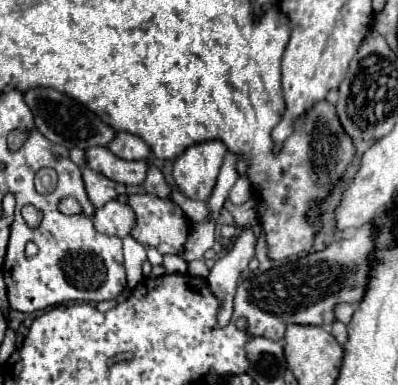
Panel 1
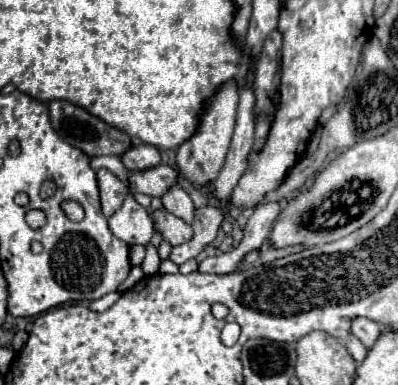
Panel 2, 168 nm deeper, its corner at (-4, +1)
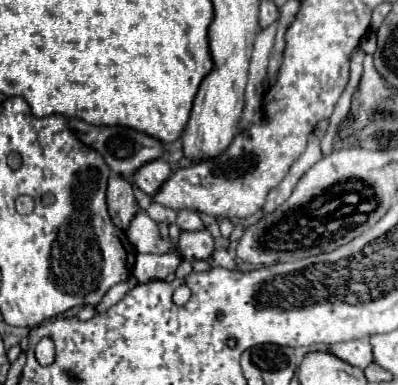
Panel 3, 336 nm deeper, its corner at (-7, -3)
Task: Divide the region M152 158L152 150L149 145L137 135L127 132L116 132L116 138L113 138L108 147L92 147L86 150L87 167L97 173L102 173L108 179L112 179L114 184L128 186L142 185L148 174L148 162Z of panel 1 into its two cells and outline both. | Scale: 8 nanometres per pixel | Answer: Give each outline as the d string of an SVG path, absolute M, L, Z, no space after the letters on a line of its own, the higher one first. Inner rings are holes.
M116 132L116 138L109 143L108 148L113 155L125 161L151 161L153 158L149 145L137 135L127 132Z
M92 147L86 150L86 166L102 173L114 184L142 185L148 174L148 160L125 161L109 151L108 147Z

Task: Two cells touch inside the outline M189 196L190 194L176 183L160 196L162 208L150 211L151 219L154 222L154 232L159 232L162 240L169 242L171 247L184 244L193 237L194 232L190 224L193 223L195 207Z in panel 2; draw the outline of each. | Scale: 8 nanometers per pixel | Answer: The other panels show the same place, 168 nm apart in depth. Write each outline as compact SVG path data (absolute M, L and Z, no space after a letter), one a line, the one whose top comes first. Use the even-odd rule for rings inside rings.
M176 183L165 194L160 196L160 200L165 210L190 225L193 223L195 207L189 196L190 194Z
M165 207L150 211L150 216L154 222L154 232L159 232L162 240L169 242L171 247L184 244L193 237L193 228L178 216L170 214Z

